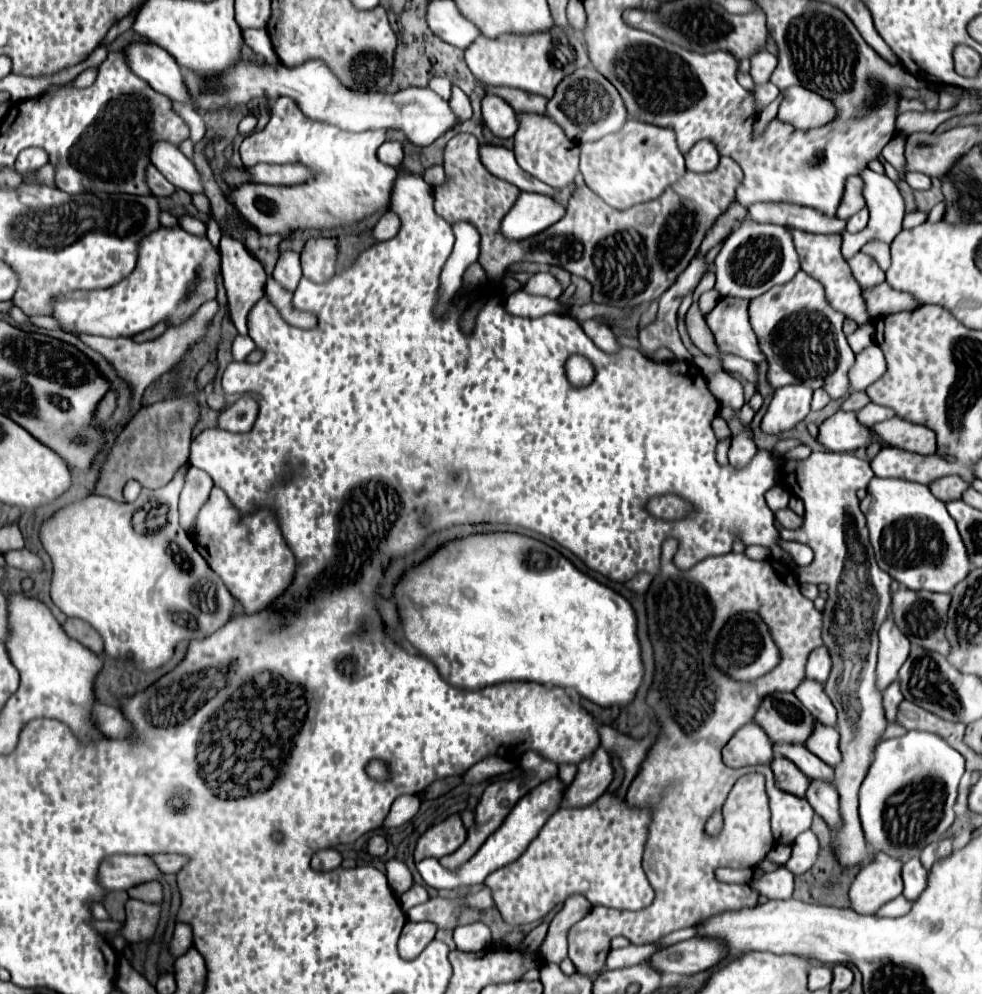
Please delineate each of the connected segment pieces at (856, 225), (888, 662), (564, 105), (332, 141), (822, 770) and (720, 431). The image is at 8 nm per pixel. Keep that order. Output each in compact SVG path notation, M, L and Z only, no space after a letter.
M863 208L863 210L857 212L853 218L847 220L847 232L851 232L851 234L861 232L861 230L867 226L867 222L869 222L869 212L867 212L867 208Z
M887 618L879 630L879 662L877 662L877 688L883 692L897 680L897 672L909 656L909 640Z
M579 68L571 76L565 76L555 90L555 96L547 102L547 116L551 116L573 142L595 142L627 122L627 110L617 88L595 68Z
M277 98L271 106L271 120L269 124L255 134L249 134L239 152L245 166L255 166L259 162L267 164L293 164L301 162L315 170L315 176L307 184L299 186L269 186L269 184L247 184L239 186L233 192L229 192L225 198L227 202L243 214L243 218L253 224L261 234L283 234L289 230L305 230L305 228L335 228L335 226L347 226L353 224L375 210L387 208L393 182L397 178L397 170L393 166L387 166L379 162L377 148L385 142L385 130L367 130L361 134L345 132L337 126L329 126L317 120L307 118L299 106L291 98Z
M775 744L775 752L795 762L795 766L807 776L807 778L821 778L821 780L833 780L833 768L827 766L823 760L819 760L815 754L811 754L805 746L791 746L791 744Z
M717 416L717 418L713 420L713 430L715 430L715 436L717 436L719 442L721 442L721 438L731 438L729 426L727 426L727 422L725 422L721 416Z

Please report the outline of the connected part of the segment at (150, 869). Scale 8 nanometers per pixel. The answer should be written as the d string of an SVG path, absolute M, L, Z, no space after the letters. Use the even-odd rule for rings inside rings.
M107 856L99 864L99 884L107 890L129 890L159 878L161 872L147 856Z

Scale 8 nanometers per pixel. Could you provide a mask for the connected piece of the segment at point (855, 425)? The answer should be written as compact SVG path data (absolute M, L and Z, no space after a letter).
M835 412L831 418L819 424L817 442L831 452L853 452L869 444L871 430L857 422L853 412Z

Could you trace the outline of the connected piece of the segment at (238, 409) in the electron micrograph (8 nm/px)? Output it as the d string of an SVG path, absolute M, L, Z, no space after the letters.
M247 394L241 396L233 406L225 408L219 416L219 428L229 432L249 432L255 424L255 414L259 412L257 402Z

